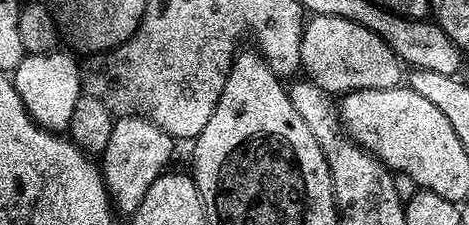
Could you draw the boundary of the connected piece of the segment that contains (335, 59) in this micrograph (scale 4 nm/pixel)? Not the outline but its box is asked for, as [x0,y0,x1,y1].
[300,16,404,95]

